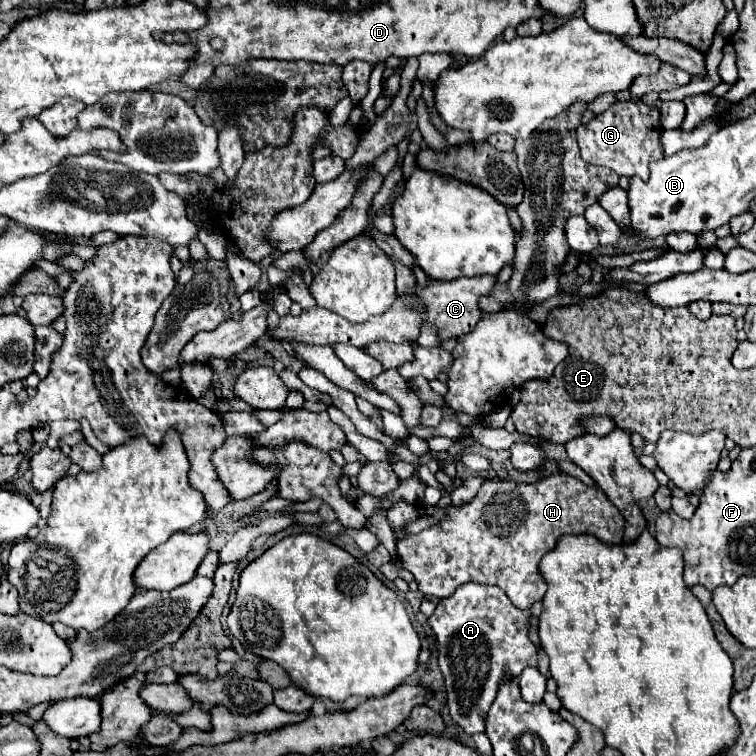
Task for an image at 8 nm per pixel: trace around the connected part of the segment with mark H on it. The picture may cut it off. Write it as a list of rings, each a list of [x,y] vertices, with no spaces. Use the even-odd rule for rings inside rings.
[[[565,472],[553,474],[539,484],[521,484],[519,492],[511,492],[511,482],[499,478],[485,480],[469,504],[461,508],[449,504],[447,510],[449,514],[445,520],[441,520],[439,526],[397,542],[397,552],[403,568],[415,576],[415,582],[425,596],[451,596],[451,592],[465,582],[495,584],[511,598],[517,608],[531,608],[531,604],[541,600],[547,592],[545,578],[539,572],[539,562],[547,552],[555,548],[561,536],[591,534],[607,544],[619,544],[623,540],[623,516],[619,508],[611,504],[599,486],[587,486],[579,478]]]

